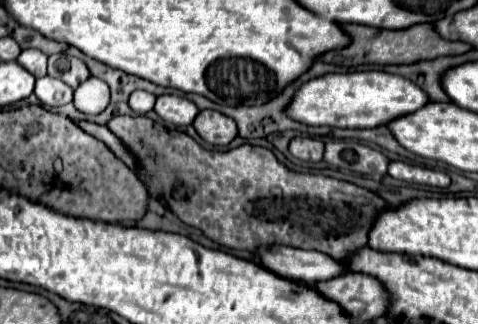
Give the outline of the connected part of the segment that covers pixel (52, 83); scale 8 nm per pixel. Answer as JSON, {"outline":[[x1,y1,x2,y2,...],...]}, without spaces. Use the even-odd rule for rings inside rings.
{"outline":[[43,76,35,84,35,96,45,106,61,106,73,100,73,90,59,80,51,80,49,76]]}

